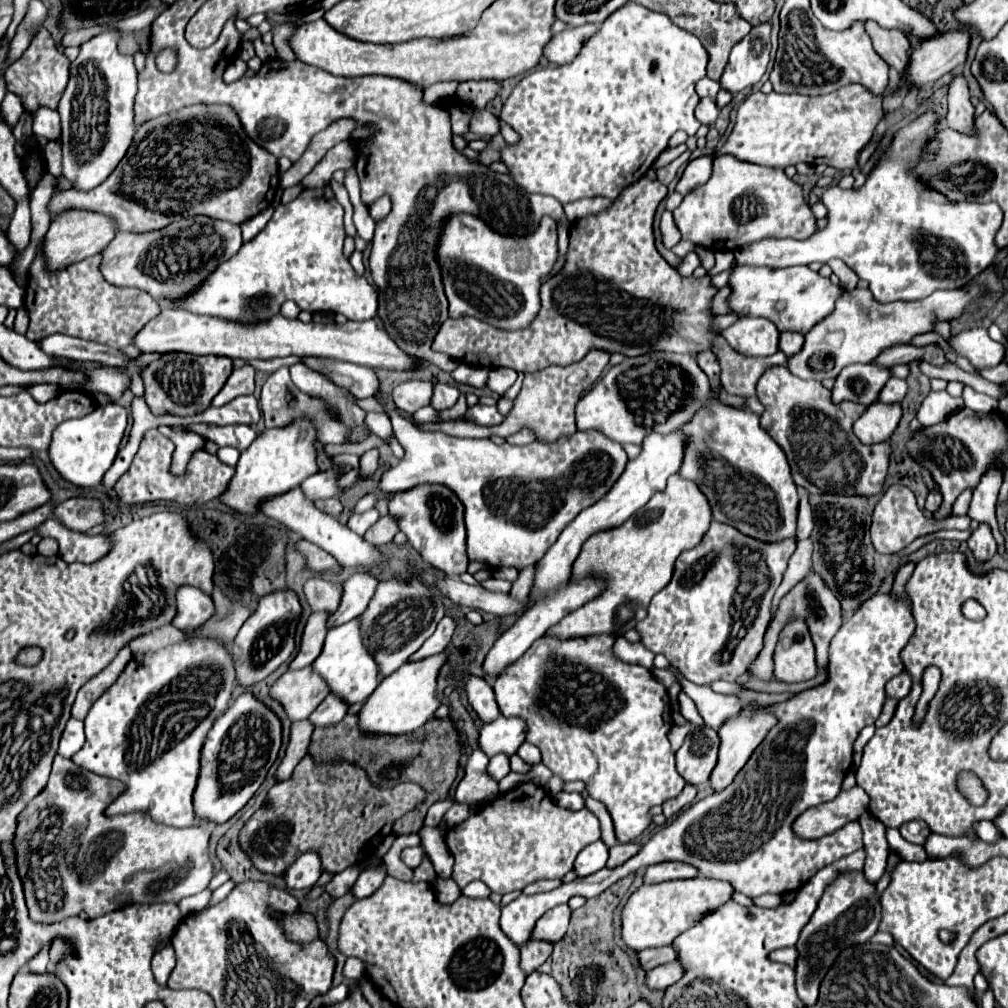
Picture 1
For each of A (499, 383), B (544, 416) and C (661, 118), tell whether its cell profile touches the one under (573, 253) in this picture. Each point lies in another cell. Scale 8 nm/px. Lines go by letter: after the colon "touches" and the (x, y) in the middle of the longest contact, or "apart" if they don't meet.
A: touches (504, 367)
B: touches (568, 363)
C: touches (623, 188)

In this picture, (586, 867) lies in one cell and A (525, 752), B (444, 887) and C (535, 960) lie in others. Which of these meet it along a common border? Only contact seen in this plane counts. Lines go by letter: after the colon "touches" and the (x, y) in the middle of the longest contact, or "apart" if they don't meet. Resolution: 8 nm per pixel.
A: apart
B: apart
C: apart

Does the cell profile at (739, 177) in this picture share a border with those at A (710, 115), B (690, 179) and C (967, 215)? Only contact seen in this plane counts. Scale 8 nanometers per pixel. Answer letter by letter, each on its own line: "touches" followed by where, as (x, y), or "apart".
A: apart
B: touches (705, 182)
C: touches (776, 236)

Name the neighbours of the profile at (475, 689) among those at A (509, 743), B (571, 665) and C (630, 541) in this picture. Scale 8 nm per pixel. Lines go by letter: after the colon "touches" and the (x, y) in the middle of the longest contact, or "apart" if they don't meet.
A: touches (492, 719)
B: touches (496, 700)
C: apart

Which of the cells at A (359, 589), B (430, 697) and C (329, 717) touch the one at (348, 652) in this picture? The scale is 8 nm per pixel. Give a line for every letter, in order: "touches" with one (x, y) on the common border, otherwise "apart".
A: touches (345, 622)
B: touches (373, 690)
C: touches (340, 697)

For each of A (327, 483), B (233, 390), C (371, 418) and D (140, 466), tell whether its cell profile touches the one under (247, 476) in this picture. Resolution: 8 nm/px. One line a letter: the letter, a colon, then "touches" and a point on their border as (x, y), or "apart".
A: touches (309, 476)
B: apart
C: apart
D: touches (229, 484)

